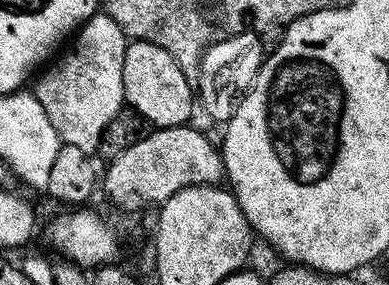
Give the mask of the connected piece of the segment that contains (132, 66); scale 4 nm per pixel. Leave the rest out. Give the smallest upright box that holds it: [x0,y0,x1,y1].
[124,39,196,128]

